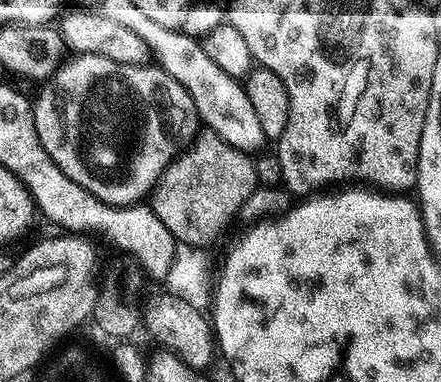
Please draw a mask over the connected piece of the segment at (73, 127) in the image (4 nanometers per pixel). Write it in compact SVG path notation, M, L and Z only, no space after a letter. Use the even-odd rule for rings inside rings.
M96 54L74 55L41 82L39 89L32 108L34 130L44 151L72 183L109 205L137 205L149 198L163 171L200 129L198 112L184 87L154 63L129 65Z

